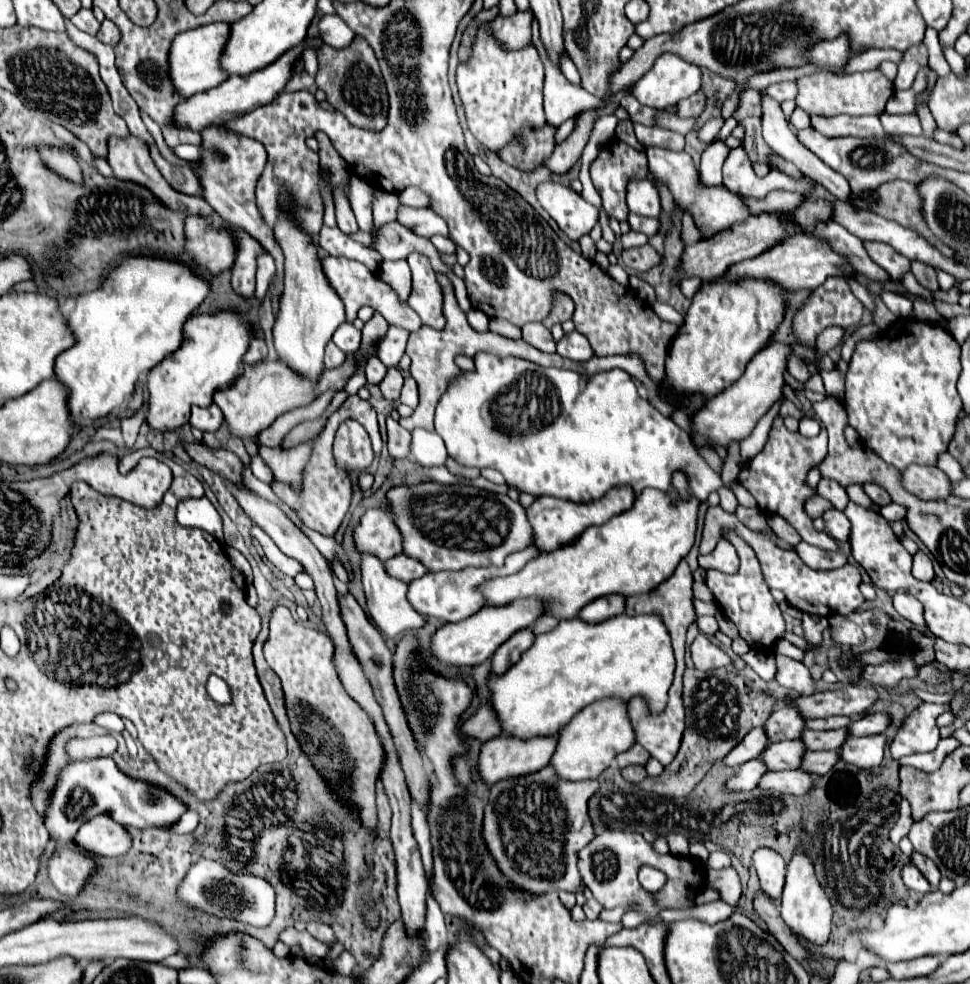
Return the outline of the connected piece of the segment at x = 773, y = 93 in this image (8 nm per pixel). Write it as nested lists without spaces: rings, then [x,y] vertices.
[[[782,81],[782,83],[776,83],[776,85],[770,85],[764,93],[768,93],[770,97],[774,97],[776,101],[786,101],[786,99],[796,99],[798,95],[798,87],[794,81]]]

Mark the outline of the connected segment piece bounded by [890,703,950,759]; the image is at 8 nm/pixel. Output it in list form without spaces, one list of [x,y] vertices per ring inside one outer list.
[[[922,703],[910,717],[906,717],[904,725],[898,729],[898,735],[890,745],[892,757],[900,759],[904,755],[928,753],[936,749],[940,741],[936,717],[946,711],[950,711],[950,705]]]

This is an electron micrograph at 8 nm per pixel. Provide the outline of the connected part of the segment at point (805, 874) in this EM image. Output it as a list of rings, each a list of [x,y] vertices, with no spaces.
[[[800,847],[794,853],[792,861],[788,863],[786,885],[784,885],[782,903],[780,903],[780,915],[798,939],[804,939],[812,945],[826,945],[826,941],[830,937],[830,925],[832,925],[832,905],[814,875],[812,861],[808,859],[804,847]]]

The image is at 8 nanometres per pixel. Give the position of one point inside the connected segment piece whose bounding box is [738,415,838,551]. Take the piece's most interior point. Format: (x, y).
(776, 477)

